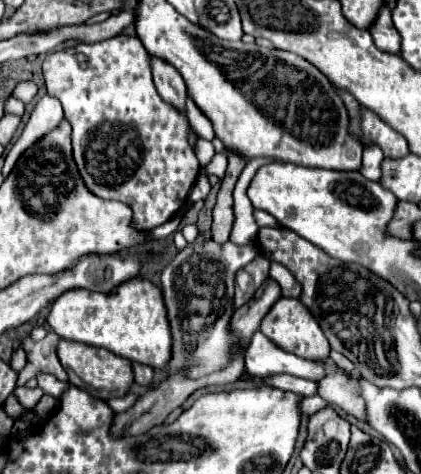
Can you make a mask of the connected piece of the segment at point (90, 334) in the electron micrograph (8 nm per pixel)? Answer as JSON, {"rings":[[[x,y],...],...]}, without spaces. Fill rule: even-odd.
{"rings":[[[133,278],[109,294],[87,290],[71,290],[61,294],[53,302],[47,322],[53,332],[65,340],[107,348],[123,358],[129,358],[131,362],[165,370],[171,360],[173,336],[163,302],[163,294],[155,284],[143,278]]]}

